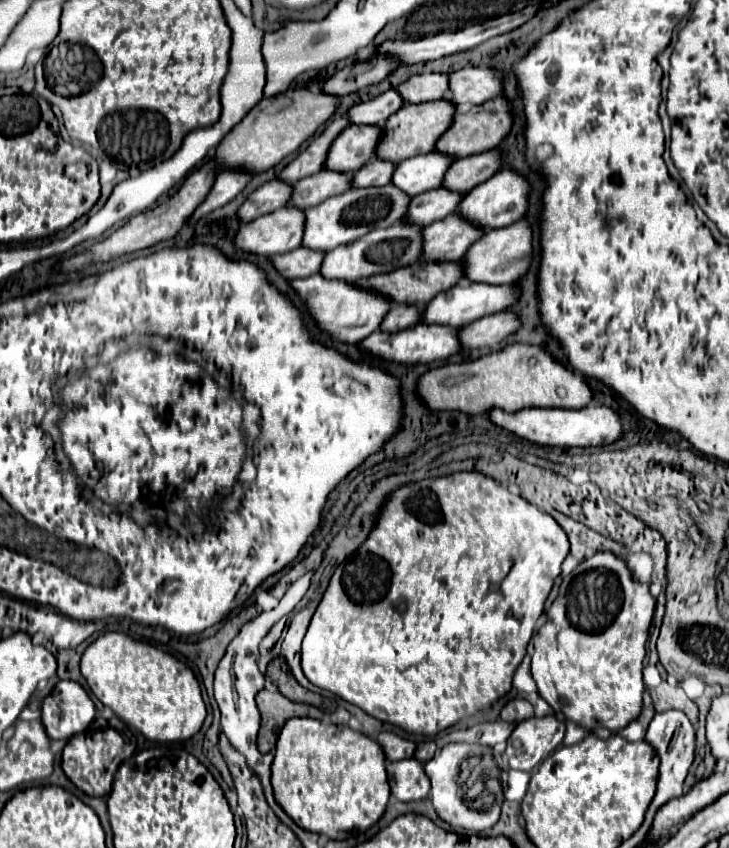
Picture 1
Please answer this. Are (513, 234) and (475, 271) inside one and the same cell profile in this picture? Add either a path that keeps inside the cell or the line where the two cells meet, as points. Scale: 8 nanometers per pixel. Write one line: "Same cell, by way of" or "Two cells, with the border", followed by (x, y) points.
Same cell, by way of (494, 251)

